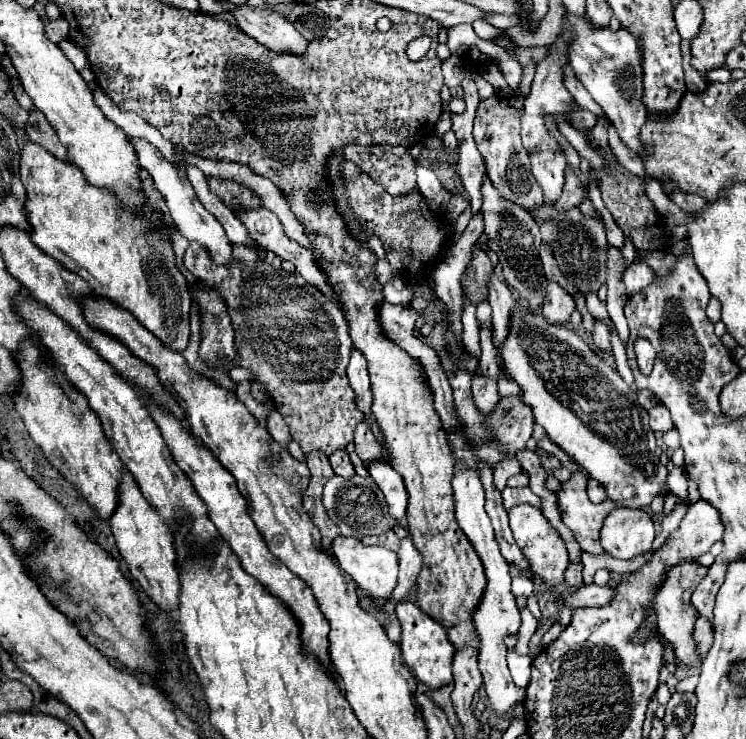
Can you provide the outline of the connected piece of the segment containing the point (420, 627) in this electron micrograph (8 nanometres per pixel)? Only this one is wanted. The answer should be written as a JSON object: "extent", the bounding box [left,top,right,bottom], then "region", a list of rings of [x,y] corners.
{"extent":[395,602,455,690],"region":[[[411,602],[397,604],[395,612],[401,622],[401,650],[403,650],[403,660],[409,666],[409,670],[429,690],[437,690],[449,684],[451,682],[451,660],[453,660],[455,648],[453,644],[449,644],[445,628]]]}

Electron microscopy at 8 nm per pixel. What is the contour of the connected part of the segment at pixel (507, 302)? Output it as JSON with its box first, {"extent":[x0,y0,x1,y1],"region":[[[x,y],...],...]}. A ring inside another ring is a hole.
{"extent":[489,276,515,348],"region":[[[491,276],[489,282],[489,304],[493,308],[493,344],[501,348],[501,344],[507,340],[505,336],[509,336],[509,320],[515,308],[515,298],[505,282],[501,282],[497,276]]]}

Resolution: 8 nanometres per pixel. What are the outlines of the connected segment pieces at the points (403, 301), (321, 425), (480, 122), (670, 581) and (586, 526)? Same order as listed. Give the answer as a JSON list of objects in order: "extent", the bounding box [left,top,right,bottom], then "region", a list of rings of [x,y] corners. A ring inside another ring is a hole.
[{"extent":[382,278,413,305],"region":[[[403,278],[392,279],[384,284],[382,293],[391,304],[409,305],[413,299],[413,289],[408,282],[406,286]]]},{"extent":[185,244,363,456],"region":[[[189,244],[185,252],[185,268],[205,286],[217,286],[219,294],[225,298],[235,328],[239,366],[253,370],[265,384],[275,408],[289,424],[293,440],[303,452],[309,454],[319,450],[325,456],[331,456],[335,450],[345,450],[347,444],[353,442],[355,426],[363,422],[363,412],[357,408],[357,396],[345,374],[353,342],[349,336],[349,322],[339,304],[333,304],[333,300],[305,284],[299,274],[287,274],[281,268],[261,262],[261,252],[249,246],[233,246],[233,264],[217,268],[217,264],[211,264],[209,254],[203,248]]]},{"extent":[473,96,543,212],"region":[[[493,96],[485,102],[481,102],[477,108],[473,138],[477,142],[479,152],[485,158],[487,176],[493,182],[493,186],[501,192],[501,196],[505,200],[519,204],[521,208],[533,212],[543,204],[543,194],[541,194],[541,188],[537,188],[533,174],[529,172],[529,156],[521,144],[519,122],[521,122],[521,112],[511,108],[509,102],[505,102],[501,96]]]},{"extent":[653,562,709,664],"region":[[[685,562],[685,564],[677,564],[677,566],[669,568],[663,582],[659,584],[659,588],[655,592],[655,598],[653,598],[653,612],[657,616],[657,626],[661,630],[661,636],[667,638],[667,642],[675,650],[675,656],[685,664],[699,662],[699,654],[697,654],[695,642],[691,638],[693,624],[697,620],[697,610],[691,606],[691,594],[697,588],[697,584],[705,578],[707,570],[709,570],[707,566],[701,566],[697,562]]]},{"extent":[557,472,615,540],"region":[[[575,472],[571,480],[565,482],[557,492],[563,522],[567,528],[571,528],[577,540],[589,540],[589,536],[595,536],[597,520],[599,520],[599,532],[601,532],[603,520],[615,508],[611,500],[593,504],[587,498],[585,486],[587,486],[587,476],[583,472]]]}]

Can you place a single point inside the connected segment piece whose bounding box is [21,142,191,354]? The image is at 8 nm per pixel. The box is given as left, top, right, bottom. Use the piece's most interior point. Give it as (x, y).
(79, 225)

